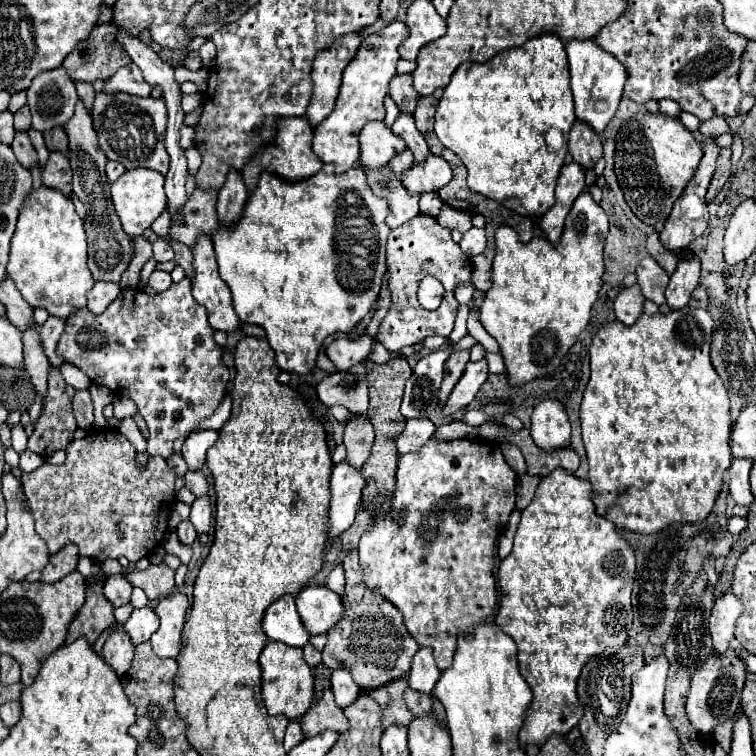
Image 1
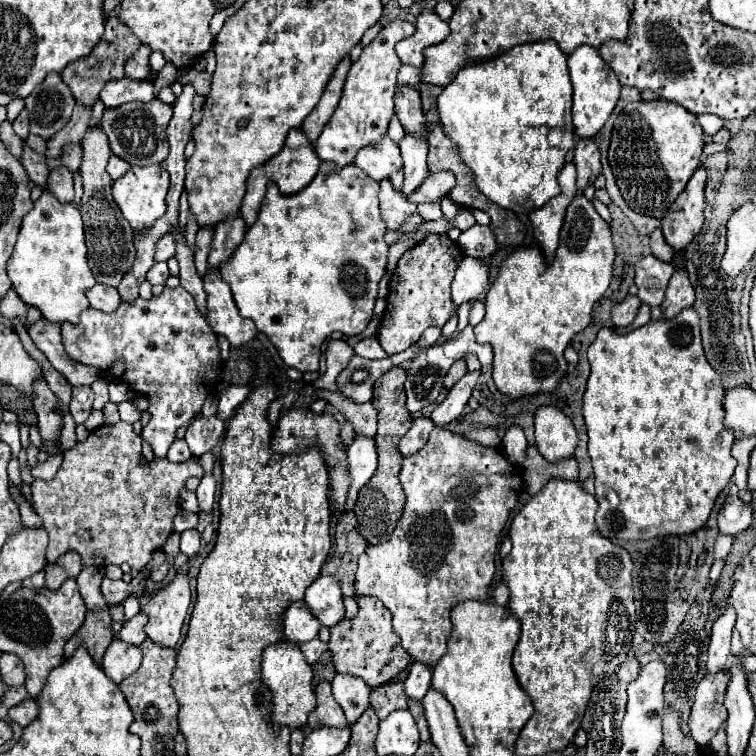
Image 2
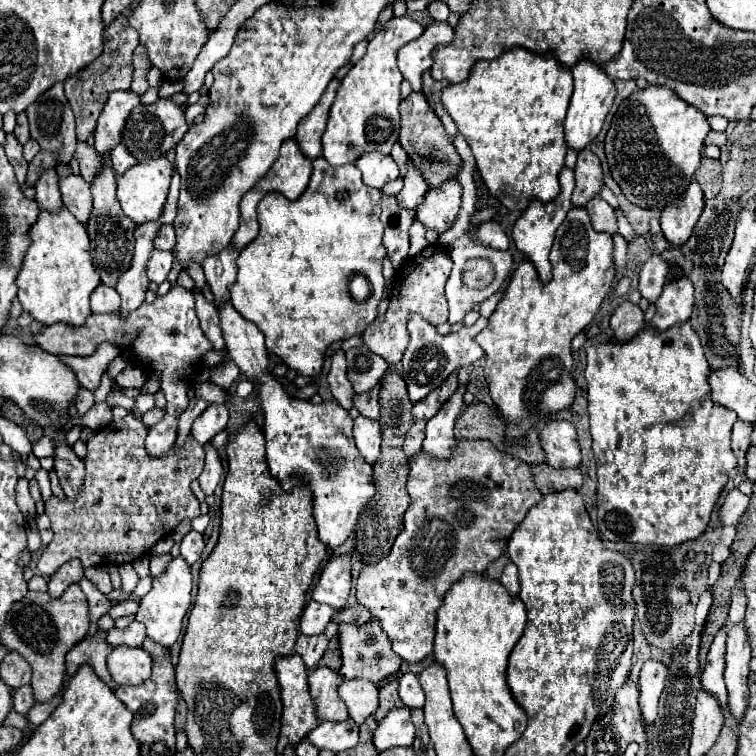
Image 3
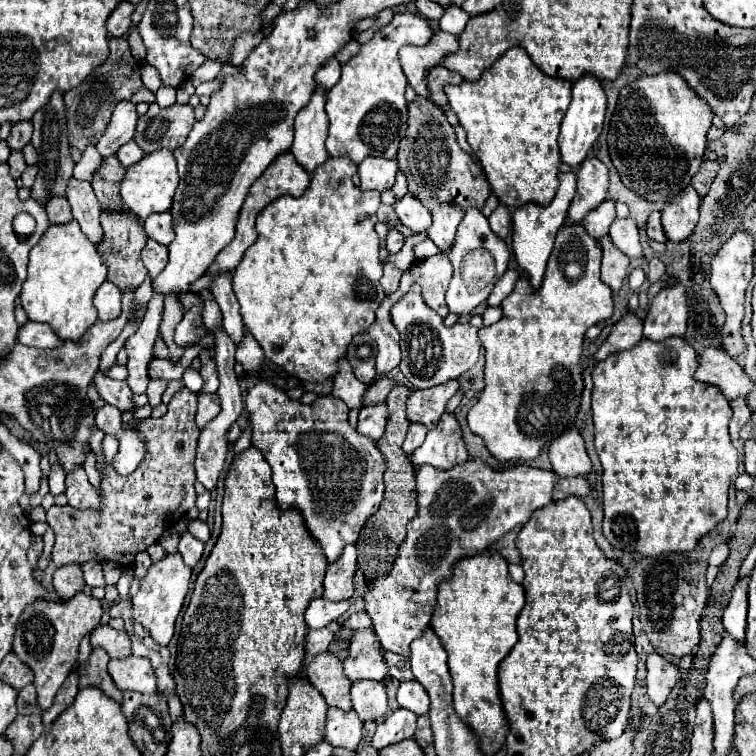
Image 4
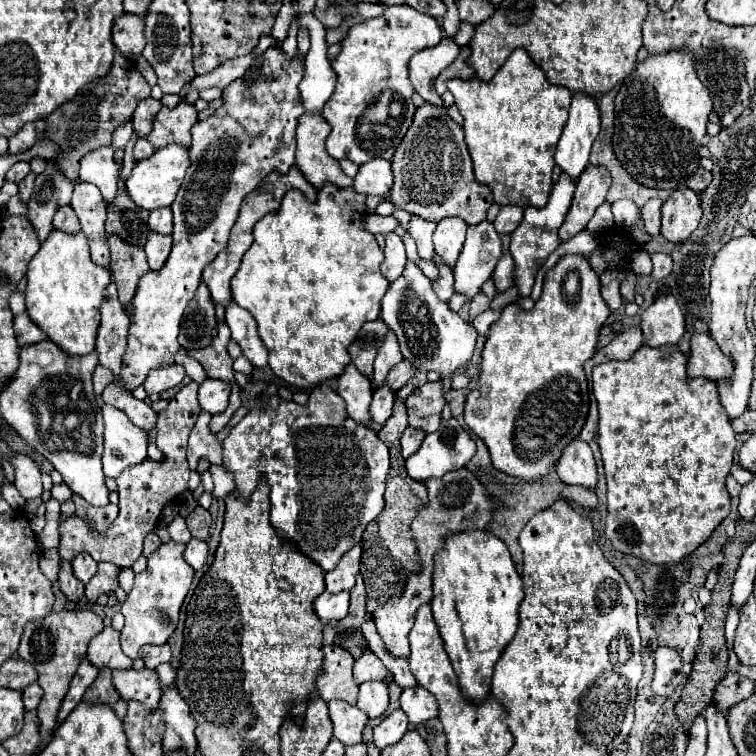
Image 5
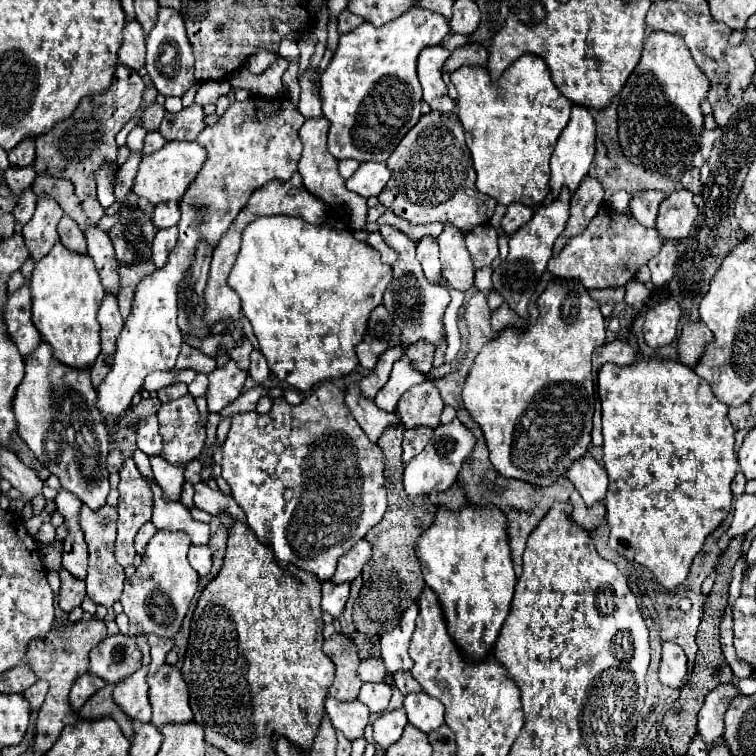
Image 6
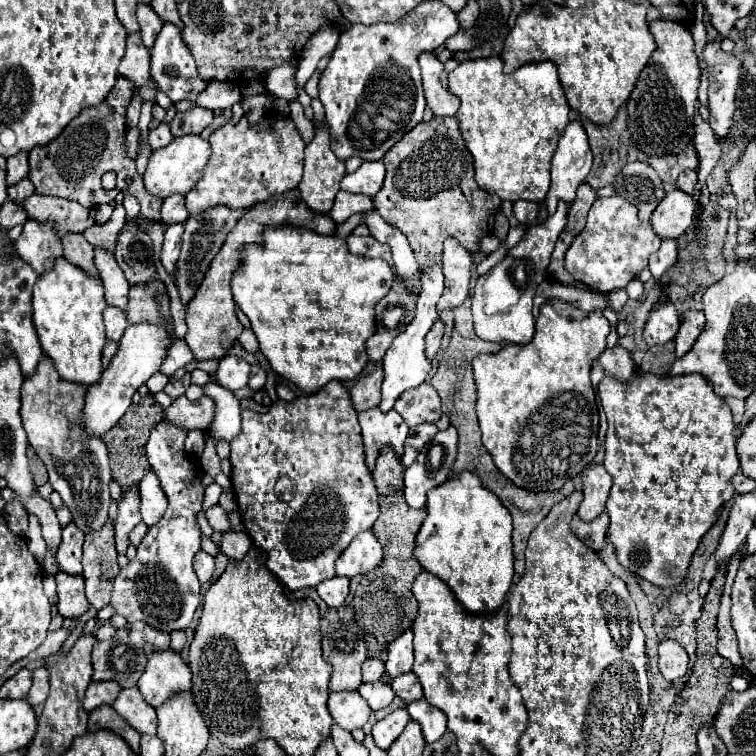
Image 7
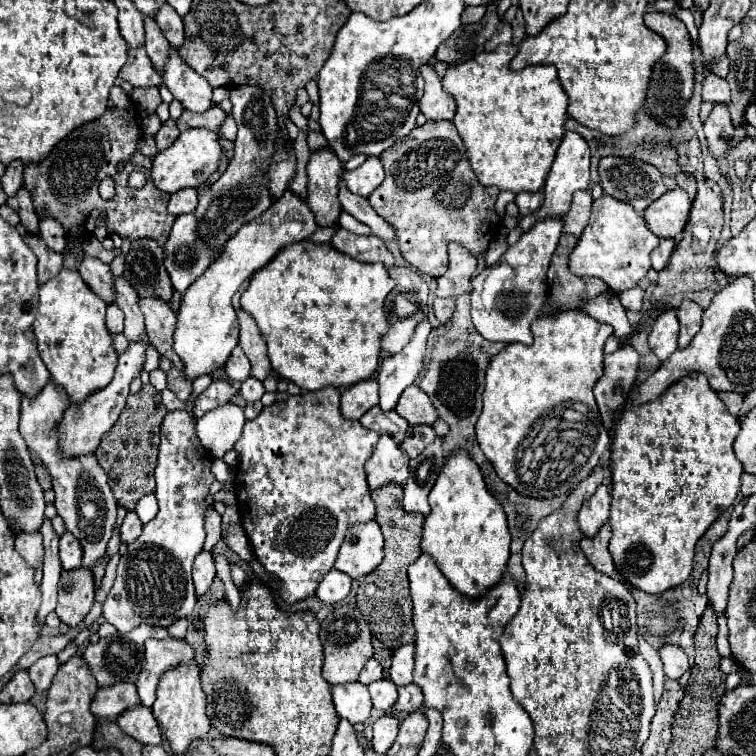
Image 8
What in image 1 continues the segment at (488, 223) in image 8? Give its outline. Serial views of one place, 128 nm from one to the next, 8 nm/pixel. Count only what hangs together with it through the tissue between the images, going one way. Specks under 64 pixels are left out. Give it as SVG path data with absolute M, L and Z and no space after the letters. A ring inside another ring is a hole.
M396 74L390 80L390 90L388 94L392 96L392 100L396 102L396 106L404 112L414 112L416 108L416 100L418 94L412 86L412 74Z

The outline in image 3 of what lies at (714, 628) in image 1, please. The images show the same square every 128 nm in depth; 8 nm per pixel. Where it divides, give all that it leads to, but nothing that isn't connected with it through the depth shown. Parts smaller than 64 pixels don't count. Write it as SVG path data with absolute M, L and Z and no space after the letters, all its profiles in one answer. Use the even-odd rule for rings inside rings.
M722 626L718 630L718 634L714 636L714 642L710 646L708 658L706 658L706 668L702 670L702 688L708 690L710 694L714 694L722 708L726 710L726 698L728 692L724 688L724 656L726 656L726 638L728 638L728 628Z

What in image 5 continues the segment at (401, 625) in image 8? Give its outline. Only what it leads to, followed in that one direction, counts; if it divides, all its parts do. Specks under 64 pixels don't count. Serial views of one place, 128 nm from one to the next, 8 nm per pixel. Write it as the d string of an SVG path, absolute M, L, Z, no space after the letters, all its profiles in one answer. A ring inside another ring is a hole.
M396 398L394 414L388 418L388 422L378 432L380 440L390 448L390 474L386 478L386 496L384 496L386 506L384 506L382 514L372 524L368 524L368 528L362 536L360 574L364 576L366 594L368 594L368 604L366 604L368 616L380 604L384 604L384 600L388 600L390 594L400 592L400 586L404 586L402 580L406 578L408 572L418 570L418 554L416 554L414 540L408 534L408 528L410 528L410 522L414 520L414 516L418 514L418 510L424 508L424 504L428 502L428 496L426 496L426 486L408 476L404 458L400 454L400 436L406 430L406 426L408 426L406 406L400 398Z

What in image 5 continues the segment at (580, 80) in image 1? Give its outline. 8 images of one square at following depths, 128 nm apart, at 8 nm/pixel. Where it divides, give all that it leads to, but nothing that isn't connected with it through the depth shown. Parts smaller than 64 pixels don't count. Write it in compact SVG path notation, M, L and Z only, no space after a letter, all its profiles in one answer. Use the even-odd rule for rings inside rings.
M574 92L568 122L562 130L554 158L562 172L574 180L588 166L592 142L600 132L600 108L596 100L584 92Z

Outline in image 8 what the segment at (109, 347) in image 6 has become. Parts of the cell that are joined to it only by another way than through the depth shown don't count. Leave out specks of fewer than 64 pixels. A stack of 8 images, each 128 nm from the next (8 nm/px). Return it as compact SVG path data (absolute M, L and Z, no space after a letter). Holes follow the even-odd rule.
M110 304L106 312L106 328L110 334L122 334L124 330L124 312L120 312L114 304Z

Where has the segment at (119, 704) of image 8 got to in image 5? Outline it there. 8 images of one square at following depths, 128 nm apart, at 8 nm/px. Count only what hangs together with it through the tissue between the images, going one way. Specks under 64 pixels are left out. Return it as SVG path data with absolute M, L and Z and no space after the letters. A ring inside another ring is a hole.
M84 656L82 662L80 662L80 666L78 666L78 670L76 670L76 674L74 674L74 678L72 678L72 682L70 682L68 696L64 696L62 706L60 706L60 710L58 710L58 722L62 722L62 720L74 710L74 706L82 700L84 690L92 684L92 680L94 680L96 676L98 676L98 668L92 666L92 664L86 660L86 656Z

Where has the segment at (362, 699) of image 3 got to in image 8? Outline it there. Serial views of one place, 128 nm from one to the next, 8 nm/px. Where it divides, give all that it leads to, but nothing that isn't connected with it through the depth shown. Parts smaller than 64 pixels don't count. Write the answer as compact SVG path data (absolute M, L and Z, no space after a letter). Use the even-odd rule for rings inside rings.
M386 678L368 684L368 692L370 692L370 696L372 696L374 708L378 708L378 710L388 710L388 708L392 708L394 702L396 702L396 698L398 698L396 686L394 686L390 680L386 680Z

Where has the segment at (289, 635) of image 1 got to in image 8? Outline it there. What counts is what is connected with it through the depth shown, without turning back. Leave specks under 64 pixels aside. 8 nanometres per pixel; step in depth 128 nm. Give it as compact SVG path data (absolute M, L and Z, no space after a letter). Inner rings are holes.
M330 570L324 580L320 582L318 590L316 590L316 596L322 600L322 602L340 602L344 600L348 594L350 594L350 584L352 584L352 578L338 572L338 570Z

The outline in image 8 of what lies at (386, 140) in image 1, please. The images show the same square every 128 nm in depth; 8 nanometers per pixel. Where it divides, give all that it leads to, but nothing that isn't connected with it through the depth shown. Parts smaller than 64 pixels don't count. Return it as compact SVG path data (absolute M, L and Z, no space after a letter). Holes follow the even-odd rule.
M366 158L366 162L352 170L344 172L344 184L352 194L368 198L384 180L384 168L380 164L380 158Z

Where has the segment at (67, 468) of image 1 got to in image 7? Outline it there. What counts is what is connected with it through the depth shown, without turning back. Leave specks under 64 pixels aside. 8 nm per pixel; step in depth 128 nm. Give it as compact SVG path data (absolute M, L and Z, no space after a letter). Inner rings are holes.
M178 396L168 408L164 408L164 422L178 426L186 432L190 430L208 430L208 424L214 418L214 400L202 396L196 402L190 402L186 396ZM126 486L122 490L122 498L118 500L118 514L114 522L114 532L116 532L116 550L118 554L126 554L130 542L130 532L134 530L136 524L142 522L140 516L140 490L136 486Z

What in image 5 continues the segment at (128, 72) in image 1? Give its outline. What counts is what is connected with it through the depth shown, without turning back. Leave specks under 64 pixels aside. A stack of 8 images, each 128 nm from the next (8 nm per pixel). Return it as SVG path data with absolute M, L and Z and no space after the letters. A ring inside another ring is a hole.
M126 120L124 124L120 124L114 134L112 134L112 148L118 150L118 148L124 148L128 144L128 140L132 138L132 132L134 132L134 126L132 126L132 120Z

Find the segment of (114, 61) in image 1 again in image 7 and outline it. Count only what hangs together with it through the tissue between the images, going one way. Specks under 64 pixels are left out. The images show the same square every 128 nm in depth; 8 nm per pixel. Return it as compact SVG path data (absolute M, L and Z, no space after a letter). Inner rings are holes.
M118 76L112 92L98 106L84 108L52 142L46 146L36 146L30 150L30 180L36 186L38 194L58 196L66 200L74 200L86 208L96 208L98 204L106 204L116 198L116 194L130 192L140 202L140 214L148 220L160 220L160 204L162 200L150 196L142 184L140 174L136 172L134 160L126 158L124 136L126 136L126 108L134 96L134 82ZM106 172L114 172L118 176L114 190L104 190L100 186L100 178ZM128 178L134 178L136 184L126 184Z

